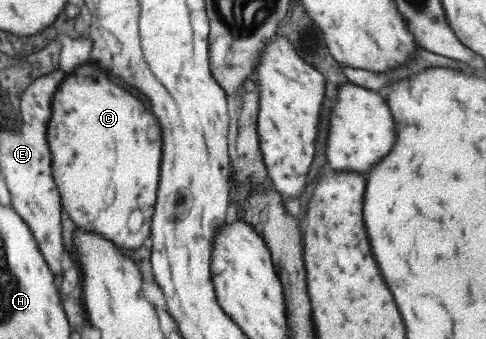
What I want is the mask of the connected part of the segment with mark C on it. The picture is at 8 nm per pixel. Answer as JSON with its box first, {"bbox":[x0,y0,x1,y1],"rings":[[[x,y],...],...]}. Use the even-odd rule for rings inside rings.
{"bbox":[47,61,162,249],"rings":[[[87,61],[86,63],[80,64],[72,72],[66,73],[63,81],[56,89],[53,102],[51,103],[50,121],[48,122],[47,128],[47,141],[51,152],[52,176],[60,193],[61,205],[66,209],[66,212],[68,212],[76,227],[98,233],[104,238],[111,240],[120,248],[136,249],[142,246],[146,238],[151,236],[151,222],[157,199],[162,158],[162,130],[154,113],[142,105],[138,101],[138,97],[134,97],[130,92],[116,86],[114,82],[108,80],[108,73],[110,72],[105,71],[100,64]]]}

